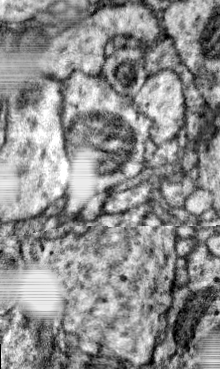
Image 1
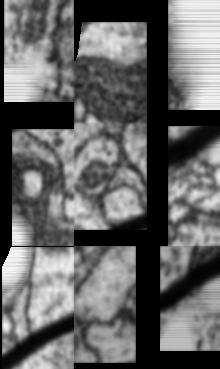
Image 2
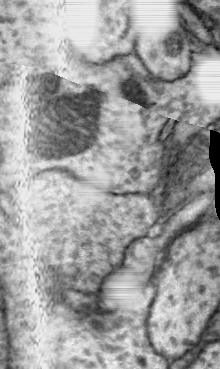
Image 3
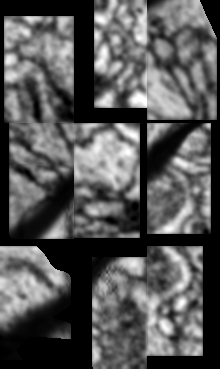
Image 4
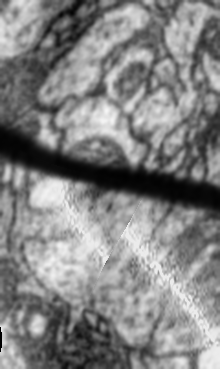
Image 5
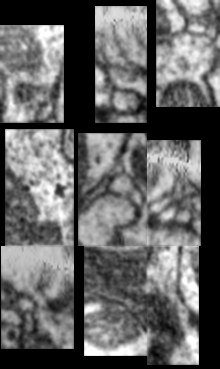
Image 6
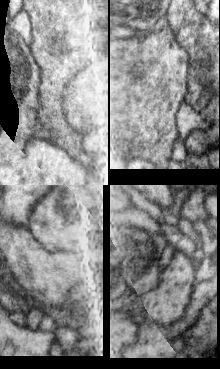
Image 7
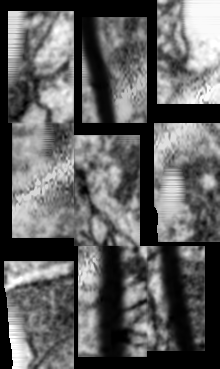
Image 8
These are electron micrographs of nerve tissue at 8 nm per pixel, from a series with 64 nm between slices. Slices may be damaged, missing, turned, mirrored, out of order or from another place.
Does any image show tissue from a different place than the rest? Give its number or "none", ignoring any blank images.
3

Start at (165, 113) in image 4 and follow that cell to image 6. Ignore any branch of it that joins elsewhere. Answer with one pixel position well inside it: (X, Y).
(92, 229)

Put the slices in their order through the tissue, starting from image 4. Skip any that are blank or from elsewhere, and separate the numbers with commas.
4, 7, 1, 5, 2, 8, 6

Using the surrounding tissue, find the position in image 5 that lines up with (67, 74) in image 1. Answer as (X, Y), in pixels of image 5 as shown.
(57, 108)

